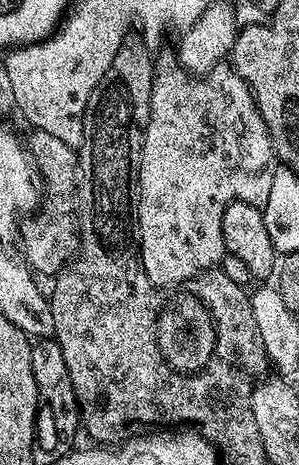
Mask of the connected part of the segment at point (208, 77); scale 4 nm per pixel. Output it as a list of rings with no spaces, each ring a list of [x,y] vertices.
[[[173,51],[162,52],[153,61],[154,81],[150,91],[150,117],[146,123],[146,131],[140,145],[136,161],[136,243],[138,254],[142,262],[144,274],[154,285],[155,289],[162,290],[169,284],[182,284],[185,280],[193,281],[207,272],[209,268],[221,265],[223,256],[227,255],[224,234],[222,233],[222,219],[224,210],[232,202],[248,202],[264,206],[268,202],[268,194],[272,191],[272,178],[276,167],[276,155],[273,140],[266,128],[264,118],[254,100],[250,86],[243,82],[240,74],[230,66],[219,66],[204,76],[195,78],[178,63],[178,57]]]

